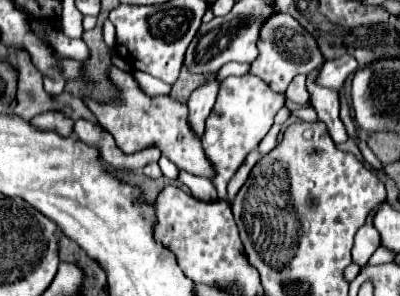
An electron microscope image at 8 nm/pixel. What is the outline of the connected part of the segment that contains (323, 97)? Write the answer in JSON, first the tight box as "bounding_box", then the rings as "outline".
{"bounding_box":[307,70,347,144],"outline":[[[313,70],[307,76],[307,92],[311,96],[311,106],[317,110],[319,118],[327,124],[327,130],[329,130],[333,142],[343,144],[347,140],[347,132],[339,118],[339,94],[337,94],[337,90],[317,84],[317,74],[319,74],[319,70]]]}

